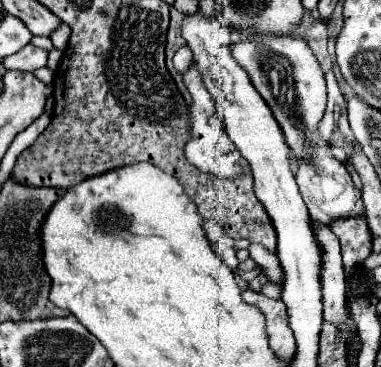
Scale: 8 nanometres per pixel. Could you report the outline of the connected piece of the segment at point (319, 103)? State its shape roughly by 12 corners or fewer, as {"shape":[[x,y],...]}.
{"shape":[[241,35],[231,51],[299,157],[313,219],[365,213],[317,133],[327,87],[293,35]]}

